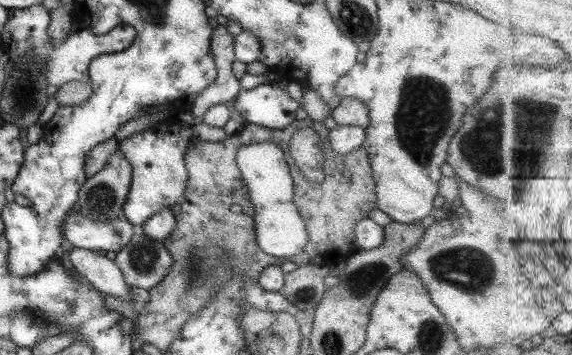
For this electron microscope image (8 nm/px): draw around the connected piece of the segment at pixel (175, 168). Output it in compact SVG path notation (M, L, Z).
M174 120L160 121L156 128L136 132L117 142L117 149L131 167L131 181L122 213L134 226L142 226L154 213L172 208L182 202L188 179L184 156L192 139L191 128L178 125Z

